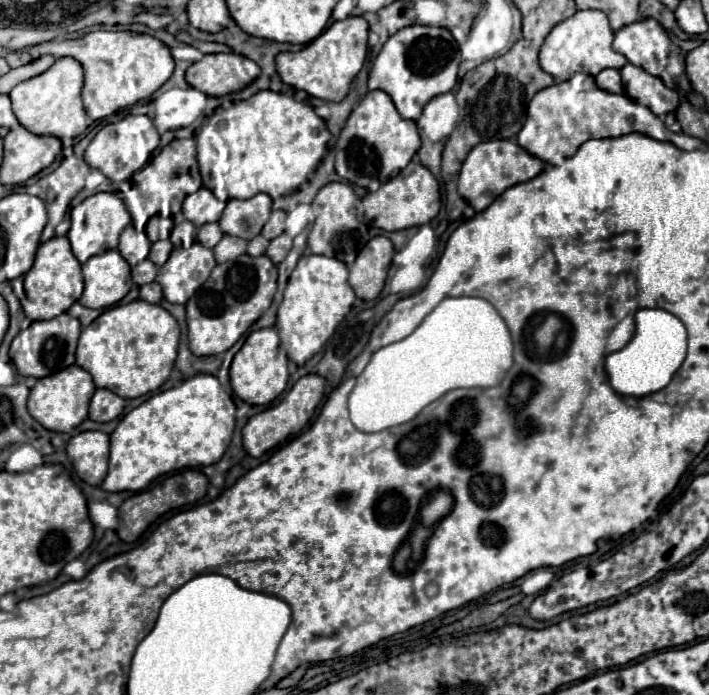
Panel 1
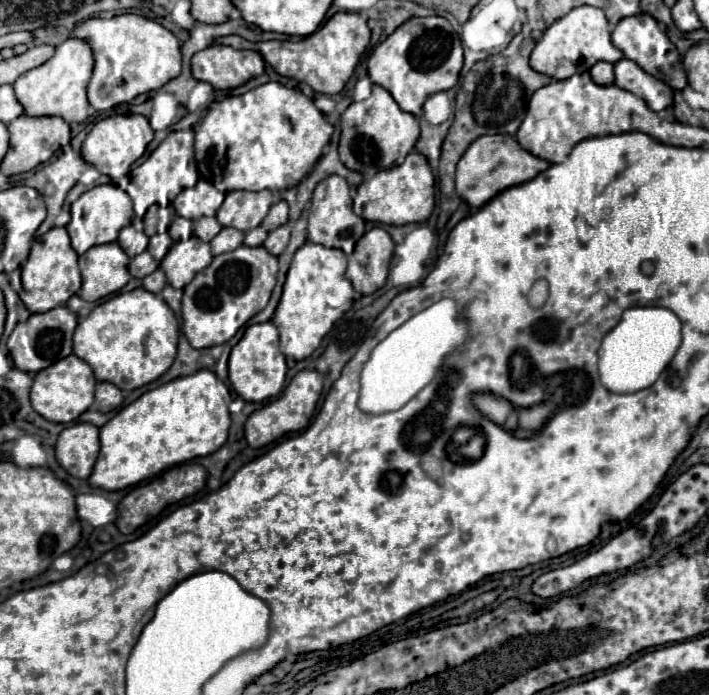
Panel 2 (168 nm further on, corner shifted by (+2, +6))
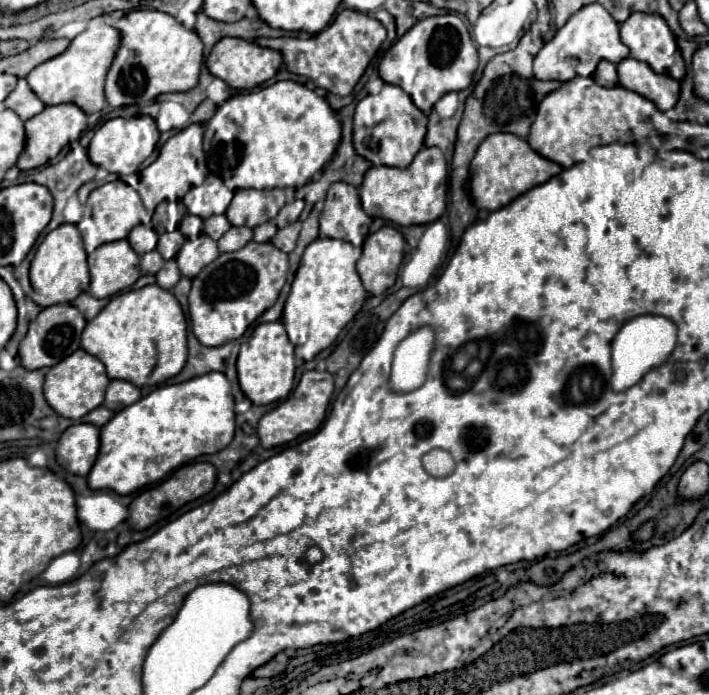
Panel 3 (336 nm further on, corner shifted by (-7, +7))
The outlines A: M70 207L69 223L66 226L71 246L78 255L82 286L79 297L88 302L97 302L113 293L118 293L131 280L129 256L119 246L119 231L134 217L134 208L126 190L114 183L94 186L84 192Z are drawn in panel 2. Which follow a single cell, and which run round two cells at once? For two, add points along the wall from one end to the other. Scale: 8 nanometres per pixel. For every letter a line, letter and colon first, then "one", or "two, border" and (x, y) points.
A: two, border (115, 242), (109, 241), (92, 245), (85, 252), (78, 255)

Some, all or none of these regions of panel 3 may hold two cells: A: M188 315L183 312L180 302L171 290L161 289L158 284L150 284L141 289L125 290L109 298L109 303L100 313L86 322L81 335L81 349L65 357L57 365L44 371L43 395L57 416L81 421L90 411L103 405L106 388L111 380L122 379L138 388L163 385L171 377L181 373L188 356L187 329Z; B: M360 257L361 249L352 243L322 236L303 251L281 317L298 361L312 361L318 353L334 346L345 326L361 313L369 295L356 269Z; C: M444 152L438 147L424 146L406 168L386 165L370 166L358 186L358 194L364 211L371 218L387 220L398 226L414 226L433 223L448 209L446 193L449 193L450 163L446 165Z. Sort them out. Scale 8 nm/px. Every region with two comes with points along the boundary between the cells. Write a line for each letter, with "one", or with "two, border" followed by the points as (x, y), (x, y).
A: two, border (81, 348), (93, 354), (103, 364), (106, 374), (111, 379)
B: one
C: one

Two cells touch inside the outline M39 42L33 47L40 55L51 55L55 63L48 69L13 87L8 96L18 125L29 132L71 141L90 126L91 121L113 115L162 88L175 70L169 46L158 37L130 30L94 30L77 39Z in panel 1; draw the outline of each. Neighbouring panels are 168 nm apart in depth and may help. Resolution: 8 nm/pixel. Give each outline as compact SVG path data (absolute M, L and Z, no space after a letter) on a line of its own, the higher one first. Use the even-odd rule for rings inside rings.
M94 30L83 32L77 39L51 40L39 42L33 47L40 55L51 55L56 59L71 56L78 60L84 70L82 102L87 117L91 121L113 115L129 108L143 99L150 98L157 89L162 88L175 70L175 62L169 46L158 37L130 30Z
M71 56L55 59L55 63L43 74L20 82L9 93L18 125L33 134L55 136L62 142L67 141L66 138L68 141L77 138L91 124L82 102L83 85L84 70L78 60Z

